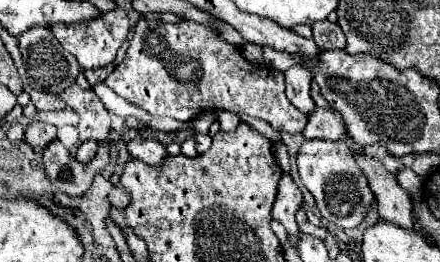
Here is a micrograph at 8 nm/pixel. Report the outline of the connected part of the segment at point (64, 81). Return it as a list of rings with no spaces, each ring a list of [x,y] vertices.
[[[27,29],[27,33],[23,33],[19,37],[19,49],[23,53],[23,63],[27,69],[27,79],[31,83],[31,87],[35,91],[45,91],[45,93],[63,93],[71,83],[75,83],[75,77],[79,73],[79,63],[77,59],[67,53],[59,41],[55,37],[51,37],[49,29]]]

